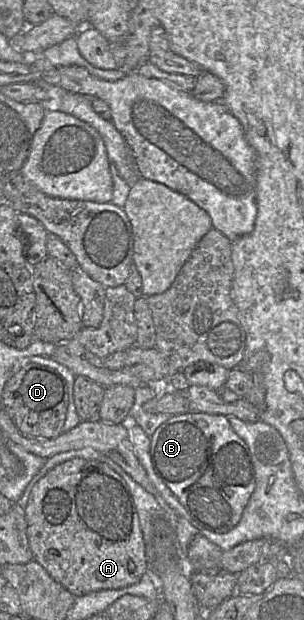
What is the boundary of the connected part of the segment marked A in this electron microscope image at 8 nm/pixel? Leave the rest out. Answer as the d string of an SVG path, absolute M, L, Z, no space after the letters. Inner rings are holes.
M77 457L58 464L34 485L24 510L33 560L75 597L131 586L149 569L130 490L103 462Z

